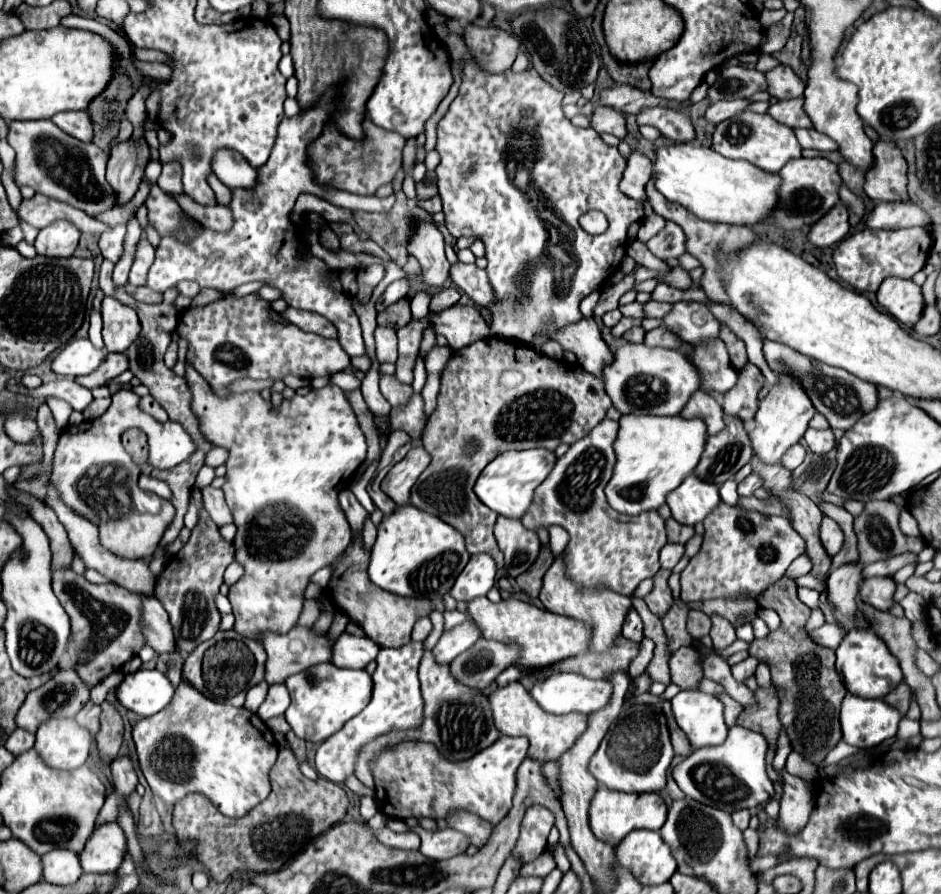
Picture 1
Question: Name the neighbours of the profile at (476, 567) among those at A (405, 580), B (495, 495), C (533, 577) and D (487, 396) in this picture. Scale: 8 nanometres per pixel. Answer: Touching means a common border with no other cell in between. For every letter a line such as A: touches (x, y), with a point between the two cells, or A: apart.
A: touches (459, 574)
B: apart
C: apart
D: touches (487, 554)

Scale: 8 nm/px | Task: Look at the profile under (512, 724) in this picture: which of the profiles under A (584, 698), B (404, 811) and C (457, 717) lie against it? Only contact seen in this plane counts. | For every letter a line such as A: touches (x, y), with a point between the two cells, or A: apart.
A: touches (552, 712)
B: touches (517, 737)
C: touches (493, 717)

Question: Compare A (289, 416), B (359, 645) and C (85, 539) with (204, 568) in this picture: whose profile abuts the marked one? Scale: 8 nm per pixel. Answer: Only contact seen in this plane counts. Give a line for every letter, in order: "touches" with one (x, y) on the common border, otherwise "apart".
A: touches (234, 550)
B: apart
C: touches (155, 587)

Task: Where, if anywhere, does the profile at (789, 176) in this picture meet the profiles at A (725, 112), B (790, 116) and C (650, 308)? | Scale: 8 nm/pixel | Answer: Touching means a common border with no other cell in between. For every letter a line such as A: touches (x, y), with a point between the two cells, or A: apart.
A: apart
B: apart
C: apart

